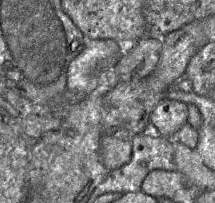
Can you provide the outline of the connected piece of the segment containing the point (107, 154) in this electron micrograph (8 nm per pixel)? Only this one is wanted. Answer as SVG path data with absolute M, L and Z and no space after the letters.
M112 129L106 131L100 141L100 156L104 166L108 170L120 168L124 164L128 163L132 155L132 141L130 138L134 136L125 129Z

